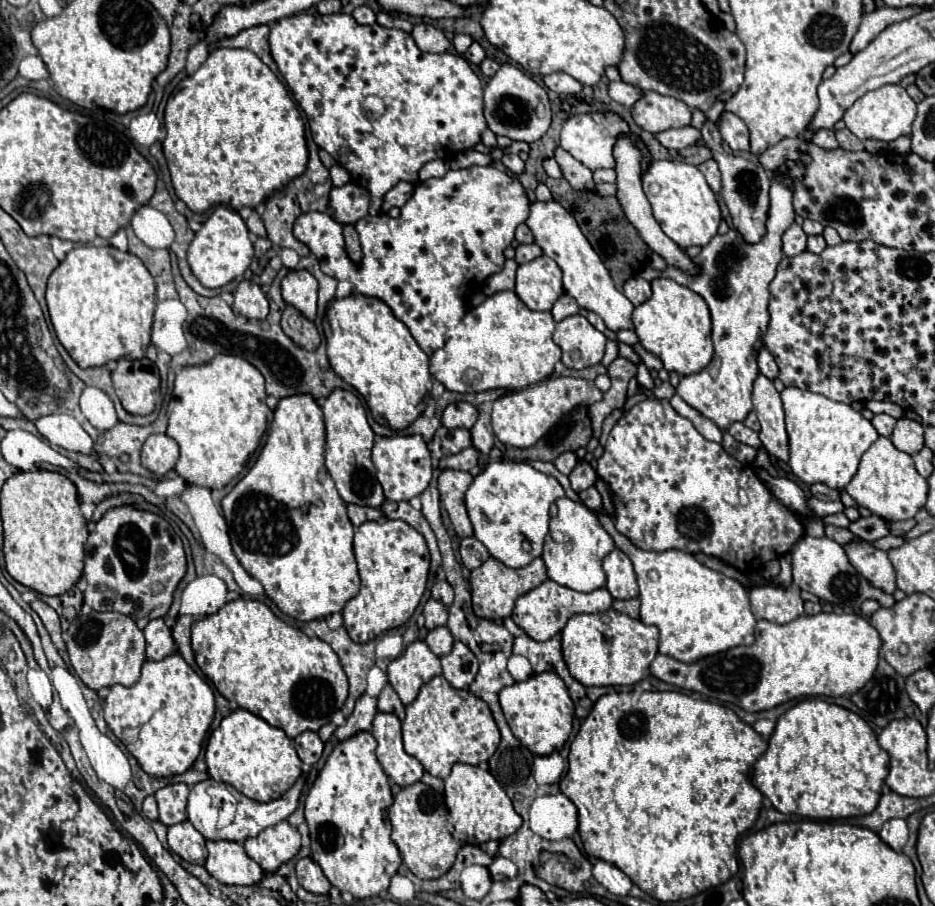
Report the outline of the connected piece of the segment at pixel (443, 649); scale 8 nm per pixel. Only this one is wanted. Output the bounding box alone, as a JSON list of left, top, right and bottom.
[426,627,454,657]

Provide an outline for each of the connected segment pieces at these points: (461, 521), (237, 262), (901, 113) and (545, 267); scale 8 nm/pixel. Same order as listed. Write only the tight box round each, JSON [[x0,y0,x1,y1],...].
[[438,469,472,537],[188,205,254,289],[844,85,916,141],[516,255,564,311]]

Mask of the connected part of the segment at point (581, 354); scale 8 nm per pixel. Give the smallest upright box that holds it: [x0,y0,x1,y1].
[554,315,606,369]

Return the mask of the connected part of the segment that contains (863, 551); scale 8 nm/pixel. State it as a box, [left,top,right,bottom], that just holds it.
[844,539,896,593]

